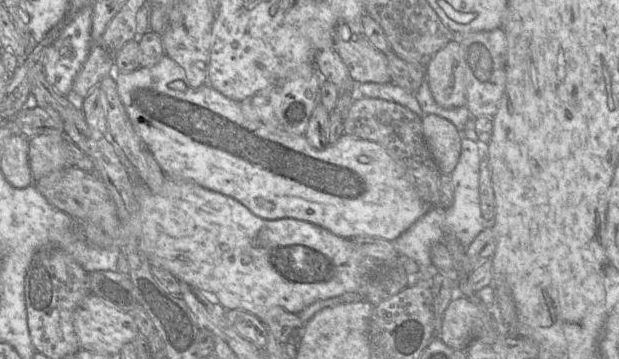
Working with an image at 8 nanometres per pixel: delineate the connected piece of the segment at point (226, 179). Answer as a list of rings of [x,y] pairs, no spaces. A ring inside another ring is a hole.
[[[164,55],[157,64],[150,67],[139,67],[132,72],[116,72],[115,82],[120,99],[134,129],[145,142],[167,177],[178,181],[193,182],[205,189],[234,198],[260,218],[267,220],[282,218],[302,220],[320,226],[337,236],[347,239],[354,237],[373,237],[394,241],[431,208],[430,205],[426,204],[420,198],[413,185],[406,178],[404,168],[401,164],[380,144],[344,133],[334,144],[328,144],[324,149],[316,149],[310,145],[305,135],[295,135],[280,131],[273,127],[266,127],[259,121],[248,119],[242,111],[240,102],[225,97],[213,89],[208,83],[198,88],[190,87],[187,84],[184,70],[167,55]],[[175,81],[184,82],[185,89],[177,90],[170,88],[169,84]]]

